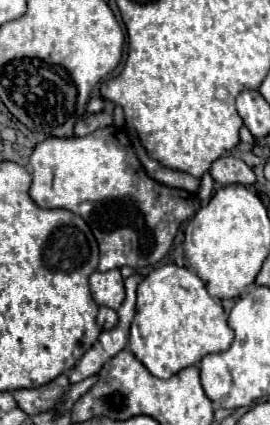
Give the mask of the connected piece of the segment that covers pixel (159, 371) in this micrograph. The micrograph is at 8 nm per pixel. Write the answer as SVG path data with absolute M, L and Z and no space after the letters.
M175 263L161 265L153 269L137 287L137 311L135 319L131 323L131 333L129 333L129 349L133 355L149 369L151 375L159 379L169 379L177 371L197 365L205 355L209 353L221 353L227 351L233 341L233 331L227 325L227 315L217 299L213 299L205 283L187 267L179 267Z

